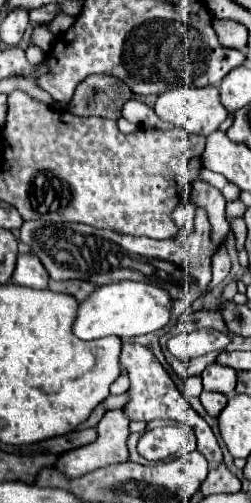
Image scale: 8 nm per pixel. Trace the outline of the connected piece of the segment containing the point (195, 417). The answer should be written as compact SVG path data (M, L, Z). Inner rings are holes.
M124 343L122 345L122 355L120 355L120 365L126 367L128 377L130 377L130 401L124 407L130 419L134 421L152 421L152 419L174 419L180 421L196 431L198 437L198 451L208 459L210 467L214 469L218 463L222 463L222 451L220 445L210 429L210 425L188 405L186 397L178 391L176 383L170 379L170 375L164 371L164 367L156 361L152 351L148 351L142 345L136 343Z

